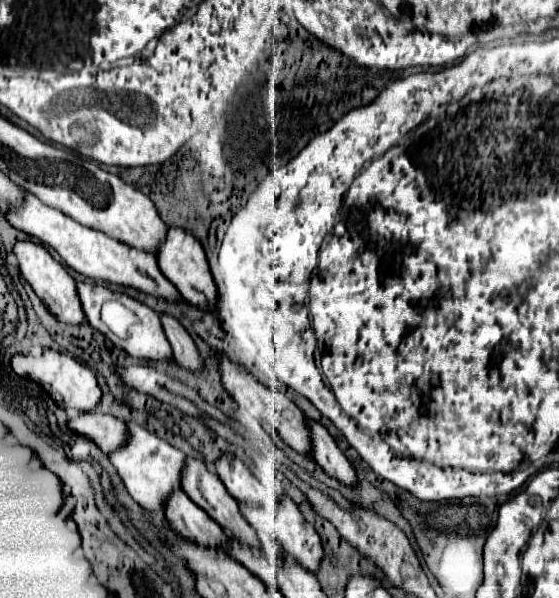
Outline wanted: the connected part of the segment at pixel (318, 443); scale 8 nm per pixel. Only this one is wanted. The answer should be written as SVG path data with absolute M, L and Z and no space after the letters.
M308 420L308 422L310 422L310 430L312 430L314 460L322 466L322 470L328 476L336 478L344 486L354 488L358 484L356 470L350 466L346 456L340 452L340 448L336 446L336 442L328 434L328 430L324 426L320 426L318 422L312 422L312 420Z

